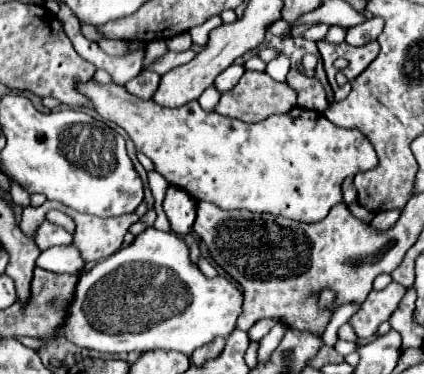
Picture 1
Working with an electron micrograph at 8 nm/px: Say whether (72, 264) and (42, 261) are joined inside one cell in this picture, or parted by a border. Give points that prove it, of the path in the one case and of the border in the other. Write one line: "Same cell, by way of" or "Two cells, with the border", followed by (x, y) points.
Same cell, by way of (57, 261)

